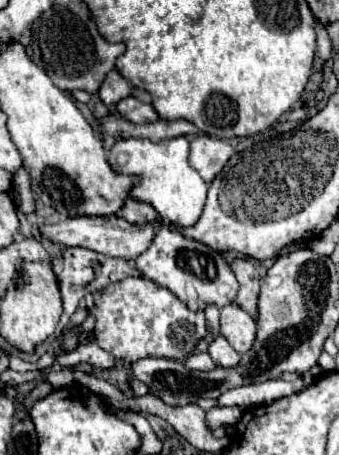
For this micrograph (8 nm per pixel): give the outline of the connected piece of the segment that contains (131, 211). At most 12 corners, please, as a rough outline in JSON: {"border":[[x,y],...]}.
{"border":[[125,198],[117,216],[127,222],[155,222],[149,204]]}

